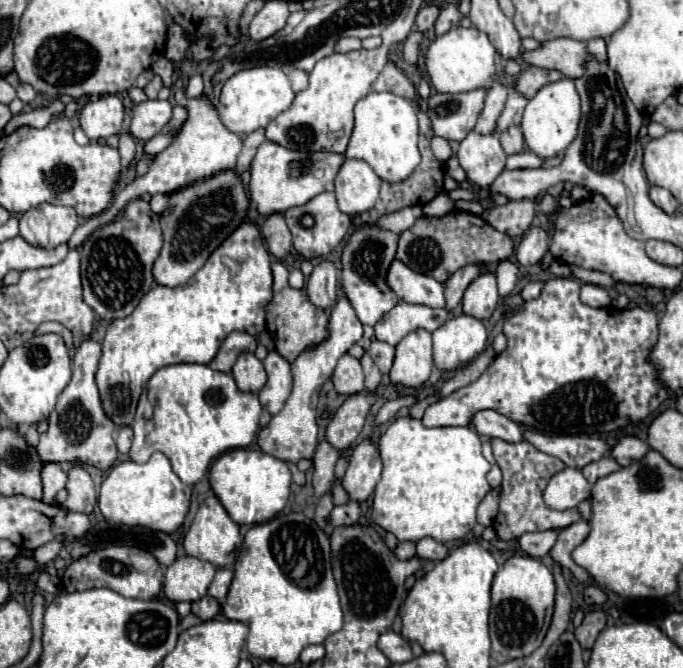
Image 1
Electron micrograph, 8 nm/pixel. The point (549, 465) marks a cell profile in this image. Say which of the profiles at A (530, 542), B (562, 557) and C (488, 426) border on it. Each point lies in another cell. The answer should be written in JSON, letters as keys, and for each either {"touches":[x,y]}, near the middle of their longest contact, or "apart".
{"A":{"touches":[537,531]},"B":{"touches":[569,525]},"C":{"touches":[506,441]}}

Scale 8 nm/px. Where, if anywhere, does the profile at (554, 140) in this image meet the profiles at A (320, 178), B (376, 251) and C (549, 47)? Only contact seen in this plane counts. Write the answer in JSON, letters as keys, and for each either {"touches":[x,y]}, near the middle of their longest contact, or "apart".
{"A":"apart","B":"apart","C":{"touches":[569,77]}}

